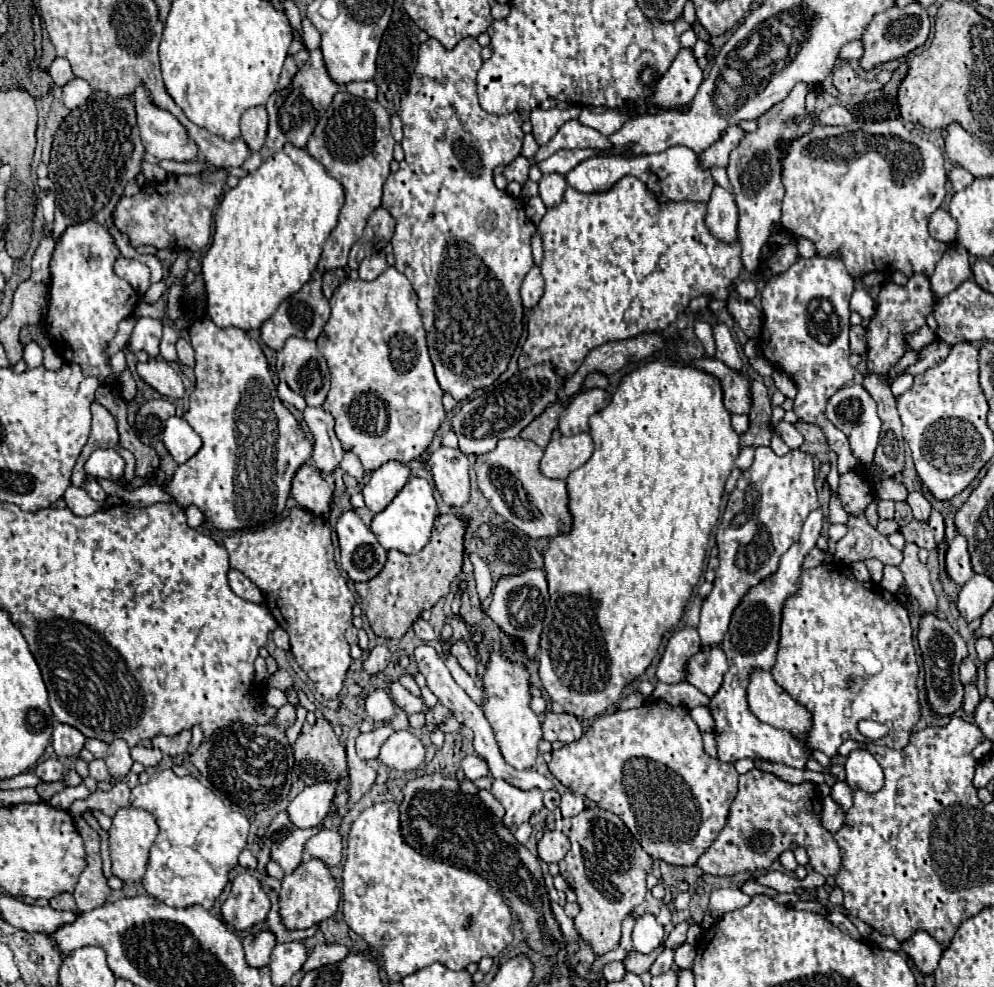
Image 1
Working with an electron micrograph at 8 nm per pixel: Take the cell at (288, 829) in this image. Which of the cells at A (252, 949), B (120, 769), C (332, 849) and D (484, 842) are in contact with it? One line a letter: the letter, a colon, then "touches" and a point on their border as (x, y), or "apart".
A: apart
B: apart
C: touches (308, 840)
D: apart

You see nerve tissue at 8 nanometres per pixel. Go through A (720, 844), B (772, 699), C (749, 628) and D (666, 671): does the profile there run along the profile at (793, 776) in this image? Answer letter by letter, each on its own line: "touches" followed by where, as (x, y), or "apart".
A: touches (783, 779)
B: apart
C: touches (780, 763)
D: apart

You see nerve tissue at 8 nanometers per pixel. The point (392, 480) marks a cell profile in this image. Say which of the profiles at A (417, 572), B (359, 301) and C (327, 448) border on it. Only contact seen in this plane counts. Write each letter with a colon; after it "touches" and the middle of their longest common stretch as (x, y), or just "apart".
A: apart
B: touches (387, 462)
C: apart

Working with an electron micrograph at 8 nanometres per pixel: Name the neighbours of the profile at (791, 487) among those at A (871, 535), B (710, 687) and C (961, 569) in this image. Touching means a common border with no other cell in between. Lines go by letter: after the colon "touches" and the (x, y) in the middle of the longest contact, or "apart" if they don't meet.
A: apart
B: touches (710, 646)
C: apart

